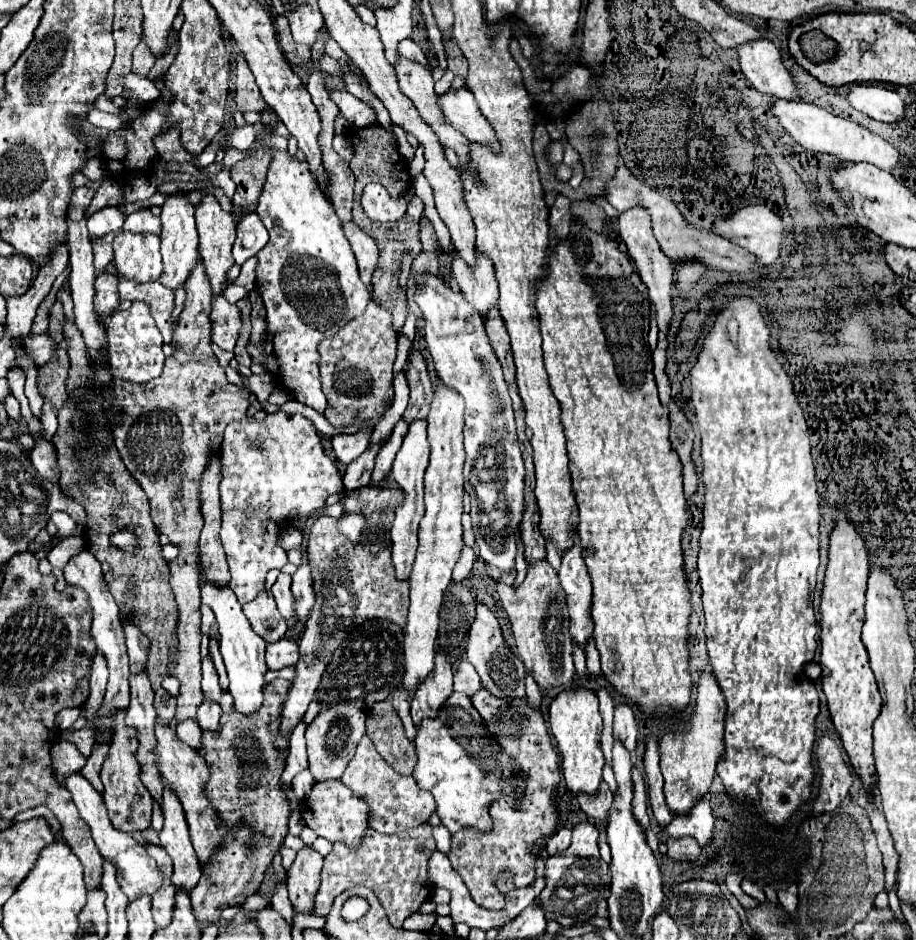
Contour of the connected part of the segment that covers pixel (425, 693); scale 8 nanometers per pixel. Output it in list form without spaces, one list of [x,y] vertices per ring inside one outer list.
[[[437,651],[435,655],[435,669],[427,679],[417,687],[413,699],[411,699],[411,717],[413,723],[419,727],[419,723],[427,717],[435,719],[437,711],[443,709],[443,703],[453,693],[453,675],[451,665],[447,663],[447,655],[443,651]]]

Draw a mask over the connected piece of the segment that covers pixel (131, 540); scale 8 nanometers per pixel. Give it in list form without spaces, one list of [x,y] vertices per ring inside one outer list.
[[[117,533],[113,539],[113,545],[117,545],[119,549],[123,549],[123,551],[135,551],[137,549],[137,543],[135,543],[135,537],[133,535],[129,535],[129,533]]]

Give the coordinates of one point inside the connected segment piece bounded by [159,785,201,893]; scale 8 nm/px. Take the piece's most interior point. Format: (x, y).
(175, 836)

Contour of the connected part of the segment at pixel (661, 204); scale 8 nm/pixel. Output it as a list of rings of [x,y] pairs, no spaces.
[[[621,165],[617,169],[617,175],[613,181],[609,181],[607,185],[607,201],[617,209],[617,211],[627,211],[631,207],[643,207],[649,211],[651,219],[653,219],[653,233],[657,243],[661,245],[663,253],[671,259],[675,257],[695,257],[697,261],[703,261],[707,267],[717,269],[717,271],[727,271],[727,273],[749,273],[749,271],[757,271],[757,257],[749,255],[749,251],[745,251],[743,247],[715,235],[713,231],[703,231],[703,229],[695,229],[693,225],[689,225],[685,221],[685,217],[681,215],[681,211],[677,209],[677,205],[667,199],[665,195],[657,193],[655,189],[651,189],[649,185],[641,183],[625,165]]]

